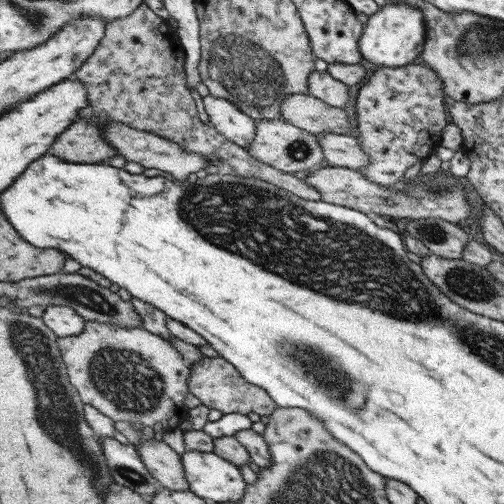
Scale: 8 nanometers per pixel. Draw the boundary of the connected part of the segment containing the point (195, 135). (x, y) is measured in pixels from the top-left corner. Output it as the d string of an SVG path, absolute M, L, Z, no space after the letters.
M143 3L133 14L105 24L105 36L99 42L97 50L79 70L76 70L76 74L71 76L73 79L80 80L87 87L90 105L95 107L100 115L124 122L136 129L172 139L188 152L200 152L203 156L225 162L239 176L266 180L283 190L292 192L297 198L319 201L319 193L301 179L301 174L284 173L270 164L257 160L248 149L223 136L213 124L205 125L201 122L199 112L197 112L199 106L195 104L193 92L189 90L189 84L186 81L186 52L180 36L174 28L168 25L167 21L155 13L150 6Z

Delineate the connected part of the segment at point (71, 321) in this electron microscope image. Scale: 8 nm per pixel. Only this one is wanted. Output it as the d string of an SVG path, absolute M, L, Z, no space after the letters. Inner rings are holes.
M55 304L47 307L42 319L59 337L80 335L85 330L86 318L73 307Z

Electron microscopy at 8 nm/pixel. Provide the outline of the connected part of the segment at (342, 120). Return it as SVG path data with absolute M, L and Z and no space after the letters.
M308 94L289 96L282 104L282 118L316 136L329 132L347 135L349 132L345 111Z

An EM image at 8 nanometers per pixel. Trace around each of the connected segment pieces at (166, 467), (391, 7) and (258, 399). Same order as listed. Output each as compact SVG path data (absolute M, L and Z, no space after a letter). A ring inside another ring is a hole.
M148 439L137 447L137 451L141 453L141 459L149 468L149 472L165 489L190 490L189 481L185 477L182 455L177 454L167 442Z
M386 3L371 14L359 38L362 59L378 67L397 68L413 62L421 52L425 38L425 21L416 8L403 3Z
M219 354L214 358L204 356L202 361L191 363L190 369L192 372L189 381L190 392L198 397L201 403L206 404L209 408L219 410L223 415L231 413L246 415L249 412L255 412L260 416L270 417L280 407L278 402L273 400L273 397L264 388L247 382L245 377L237 370L237 367Z

